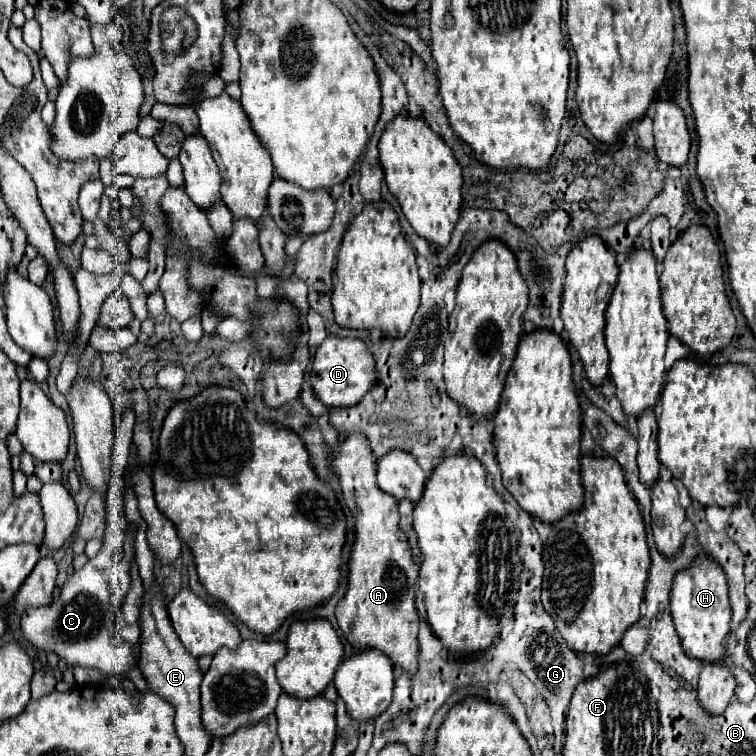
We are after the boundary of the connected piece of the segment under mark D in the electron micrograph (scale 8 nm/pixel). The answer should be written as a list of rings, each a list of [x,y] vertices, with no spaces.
[[[327,336],[327,340],[317,348],[311,366],[311,388],[315,396],[331,408],[355,406],[375,382],[375,360],[373,354],[361,340]]]

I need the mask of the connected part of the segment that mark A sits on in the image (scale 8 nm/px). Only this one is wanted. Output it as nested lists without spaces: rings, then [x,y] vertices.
[[[353,434],[349,440],[339,442],[331,458],[331,466],[343,488],[343,498],[357,520],[357,540],[349,566],[349,590],[335,614],[351,646],[357,650],[377,648],[385,652],[395,666],[413,676],[417,672],[417,632],[421,622],[415,608],[419,566],[413,562],[405,532],[399,530],[397,500],[377,488],[375,462],[373,452],[369,452],[369,442],[361,434]]]

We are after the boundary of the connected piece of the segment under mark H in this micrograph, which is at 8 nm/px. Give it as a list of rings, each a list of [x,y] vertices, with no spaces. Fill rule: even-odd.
[[[701,556],[699,560],[695,560],[693,566],[689,566],[689,570],[679,572],[677,580],[673,582],[673,592],[671,592],[671,612],[673,612],[673,622],[675,622],[685,654],[703,662],[725,664],[737,680],[737,688],[735,688],[737,698],[741,702],[749,702],[755,696],[755,682],[751,674],[743,666],[727,662],[729,654],[725,648],[725,638],[729,634],[731,606],[729,606],[729,596],[727,596],[727,580],[721,568],[717,568],[717,562],[709,560],[707,556]]]

